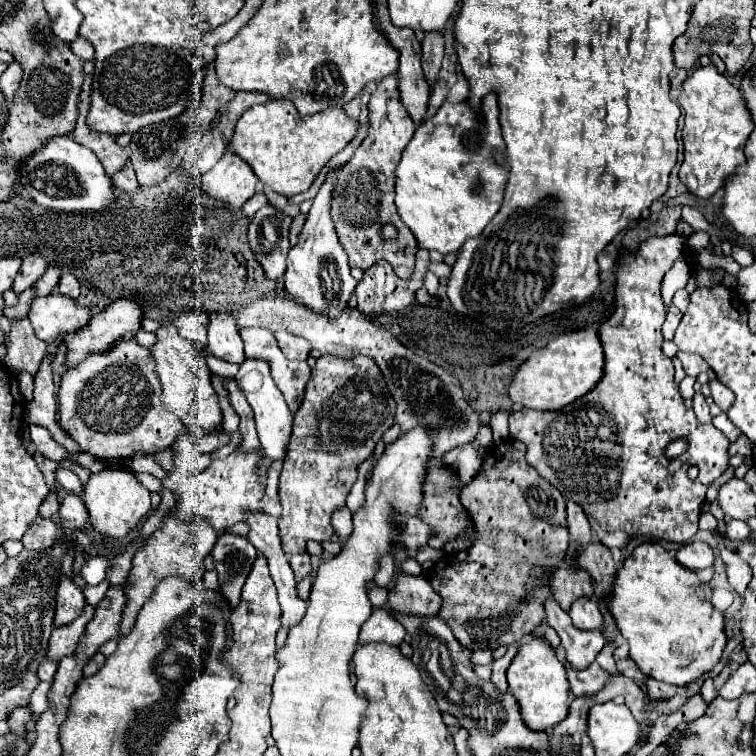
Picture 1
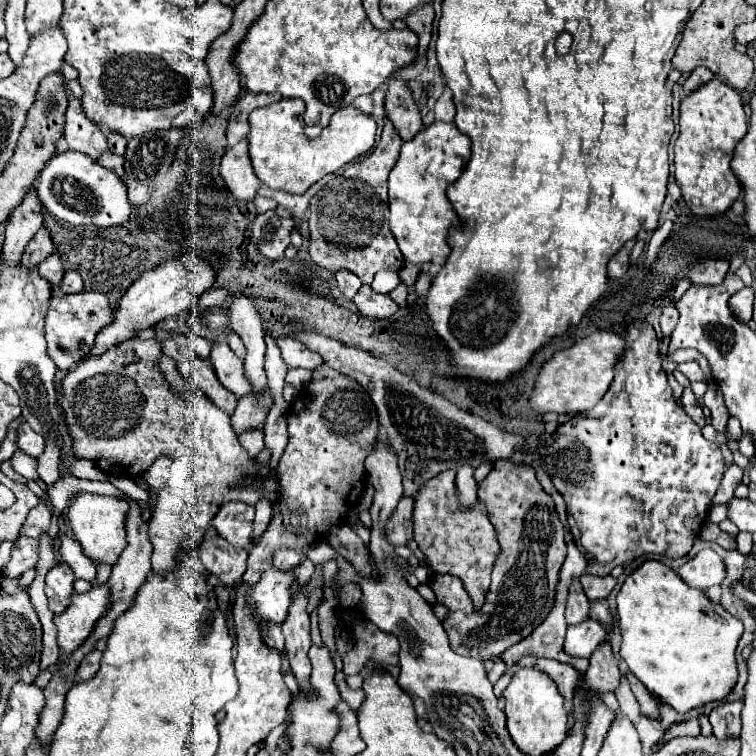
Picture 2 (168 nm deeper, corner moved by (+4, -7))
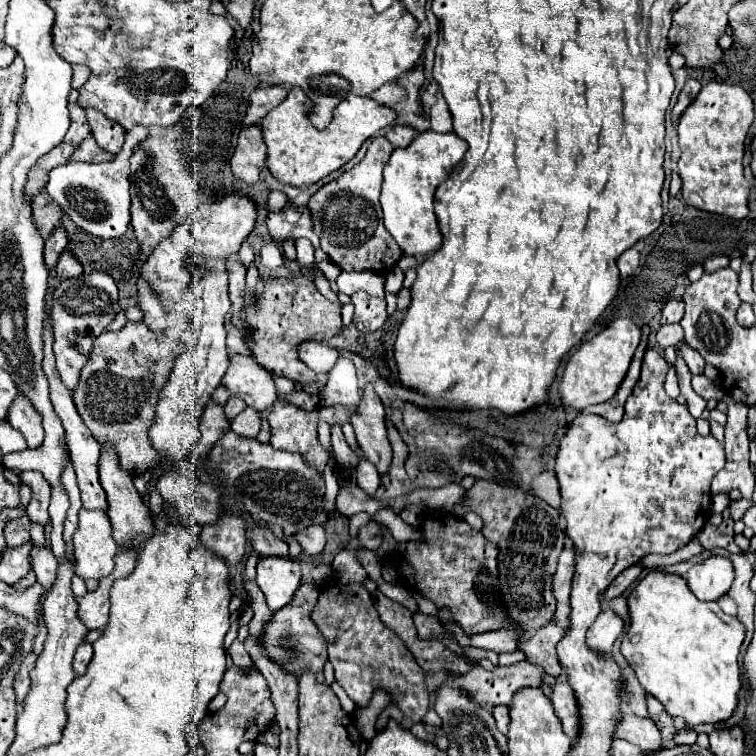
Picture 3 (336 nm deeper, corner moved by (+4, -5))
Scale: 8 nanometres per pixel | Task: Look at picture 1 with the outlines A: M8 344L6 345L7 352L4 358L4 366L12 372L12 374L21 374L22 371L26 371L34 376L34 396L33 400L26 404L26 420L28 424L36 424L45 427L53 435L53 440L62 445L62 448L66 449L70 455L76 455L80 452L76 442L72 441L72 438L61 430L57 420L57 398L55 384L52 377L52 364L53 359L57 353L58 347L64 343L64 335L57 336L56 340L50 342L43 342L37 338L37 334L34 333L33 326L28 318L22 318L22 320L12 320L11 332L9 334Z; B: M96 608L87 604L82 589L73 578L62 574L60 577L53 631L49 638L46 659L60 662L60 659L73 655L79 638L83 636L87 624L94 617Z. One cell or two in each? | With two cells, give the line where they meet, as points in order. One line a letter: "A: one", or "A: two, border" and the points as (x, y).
A: two, border (46, 342), (46, 355), (40, 361), (35, 376)
B: two, border (87, 604), (73, 620), (62, 626), (54, 627)

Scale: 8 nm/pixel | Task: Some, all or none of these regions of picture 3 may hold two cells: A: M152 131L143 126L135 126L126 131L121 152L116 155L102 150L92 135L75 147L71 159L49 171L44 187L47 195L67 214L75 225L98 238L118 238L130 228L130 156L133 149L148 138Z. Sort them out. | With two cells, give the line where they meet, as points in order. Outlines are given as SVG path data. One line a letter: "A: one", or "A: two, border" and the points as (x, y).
A: two, border (115, 155), (111, 160), (100, 162), (71, 159)

